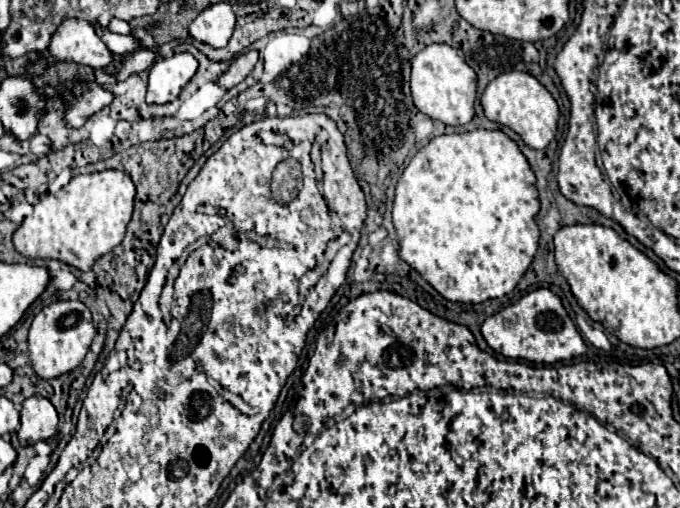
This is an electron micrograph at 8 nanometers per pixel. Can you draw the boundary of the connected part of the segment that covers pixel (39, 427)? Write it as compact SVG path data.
M30 396L20 410L18 440L22 446L32 446L40 440L48 440L56 434L58 412L44 396Z

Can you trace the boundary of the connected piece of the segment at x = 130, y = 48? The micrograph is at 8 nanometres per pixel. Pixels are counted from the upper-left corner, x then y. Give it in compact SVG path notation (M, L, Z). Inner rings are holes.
M94 22L94 30L96 34L102 38L102 42L114 52L114 54L130 54L138 48L138 42L132 36L120 36L120 34L112 34L106 28L102 28L98 22Z

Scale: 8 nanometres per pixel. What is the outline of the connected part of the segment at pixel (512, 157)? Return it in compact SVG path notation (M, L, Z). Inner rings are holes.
M474 130L474 132L464 132L464 134L442 134L432 138L422 150L416 152L416 156L408 162L408 166L404 168L398 184L396 184L396 196L394 196L394 208L392 208L392 220L394 220L394 228L398 234L398 244L400 244L400 258L410 264L430 286L434 286L434 290L450 300L450 302L464 302L464 304L478 304L478 302L486 302L490 298L502 298L508 292L514 290L514 286L518 284L518 280L522 278L522 274L528 270L536 250L538 250L538 238L540 238L540 230L536 226L536 214L540 210L540 202L538 202L538 192L534 186L536 178L534 172L530 170L526 158L522 156L522 152L518 150L518 146L500 130Z

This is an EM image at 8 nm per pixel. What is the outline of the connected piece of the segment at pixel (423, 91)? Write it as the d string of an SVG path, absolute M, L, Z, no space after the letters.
M430 44L412 58L410 88L414 106L434 120L440 120L450 126L462 126L468 124L474 116L476 98L474 70L448 44Z

